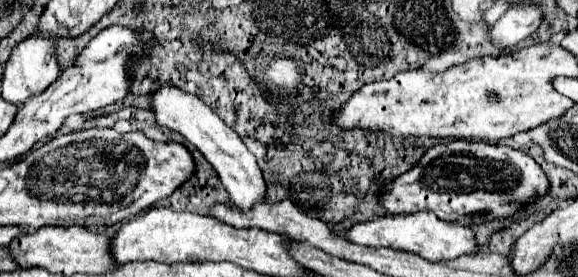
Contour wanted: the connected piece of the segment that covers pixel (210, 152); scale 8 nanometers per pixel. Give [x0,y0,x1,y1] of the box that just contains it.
[152,84,268,210]

